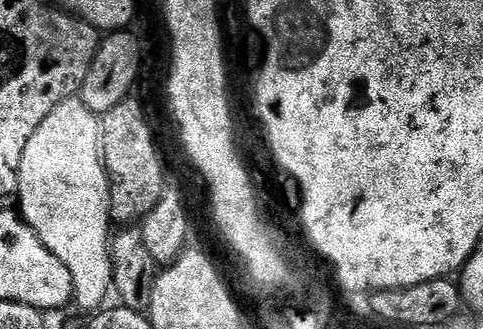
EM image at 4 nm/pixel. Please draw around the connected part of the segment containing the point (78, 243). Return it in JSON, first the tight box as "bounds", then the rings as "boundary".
{"bounds":[16,95,114,311],"boundary":[[[71,95],[36,127],[18,168],[18,192],[16,201],[22,204],[20,216],[30,230],[68,267],[72,286],[72,301],[76,306],[89,311],[103,308],[106,296],[112,293],[114,284],[113,259],[110,257],[112,238],[112,218],[110,215],[110,178],[106,176],[106,164],[102,161],[102,144],[100,143],[99,114],[93,113],[82,101],[81,96]]]}

